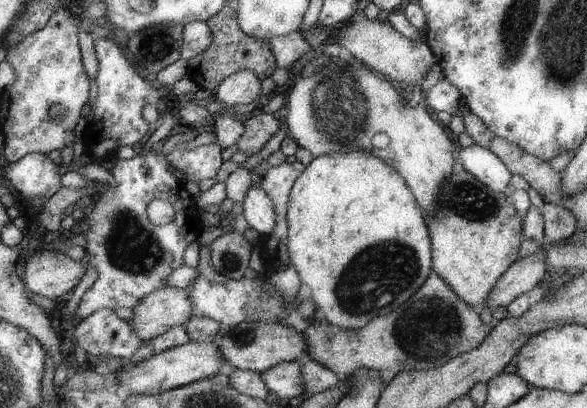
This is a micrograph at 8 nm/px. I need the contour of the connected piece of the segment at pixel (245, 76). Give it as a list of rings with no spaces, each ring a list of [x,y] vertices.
[[[249,70],[227,76],[215,90],[211,90],[211,100],[223,102],[225,106],[251,104],[261,94],[261,82]]]

